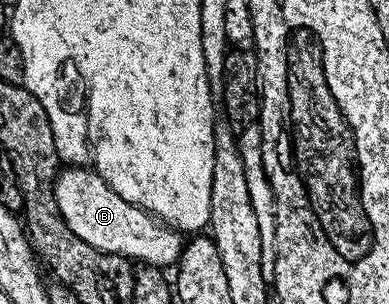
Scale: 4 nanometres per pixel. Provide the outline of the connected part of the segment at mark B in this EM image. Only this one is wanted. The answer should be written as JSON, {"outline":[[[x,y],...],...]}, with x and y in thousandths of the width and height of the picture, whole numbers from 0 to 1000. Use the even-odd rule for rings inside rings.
{"outline":[[[165,553],[141,586],[141,651],[177,760],[265,832],[298,832],[347,865],[411,878],[447,875],[470,836],[473,770],[355,688],[337,661],[311,655],[239,556]]]}

